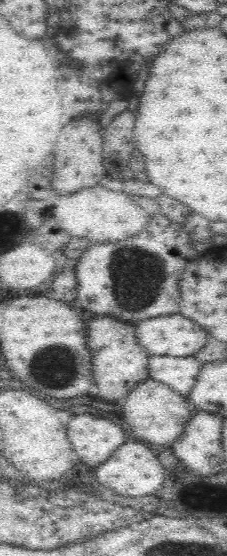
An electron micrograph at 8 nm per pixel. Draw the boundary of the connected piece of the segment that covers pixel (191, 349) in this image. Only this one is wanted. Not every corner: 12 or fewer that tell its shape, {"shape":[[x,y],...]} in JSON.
{"shape":[[175,313],[137,321],[150,356],[199,353],[208,334]]}

